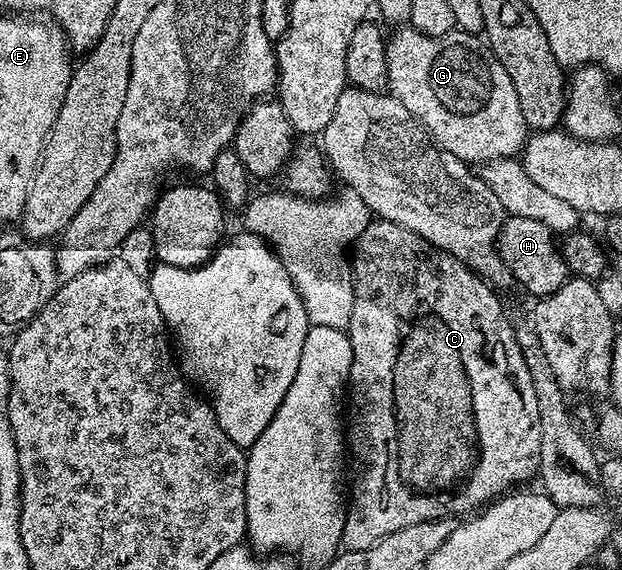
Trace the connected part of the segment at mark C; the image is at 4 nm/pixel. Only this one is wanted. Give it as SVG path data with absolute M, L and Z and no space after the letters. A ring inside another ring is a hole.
M380 219L370 220L369 226L357 236L357 240L351 249L351 268L353 271L353 294L355 303L351 307L351 323L348 327L348 335L351 339L351 371L349 372L349 384L347 386L347 401L353 404L353 414L347 417L347 453L351 458L351 485L353 481L353 498L350 496L347 501L345 511L345 526L341 536L342 546L346 550L366 549L371 547L375 542L382 541L387 535L399 531L403 527L411 527L415 523L424 521L438 521L441 517L450 519L460 518L462 515L472 514L482 507L488 506L494 499L500 498L506 491L512 490L520 481L529 481L538 476L539 473L539 399L535 399L535 383L531 383L531 371L527 371L527 363L523 363L523 351L519 351L519 343L515 339L515 330L511 317L505 314L505 309L501 306L501 301L496 297L494 286L490 285L483 277L478 277L473 270L468 269L459 259L455 259L451 254L436 249L431 243L427 243L415 231L403 227L399 223L382 221Z

